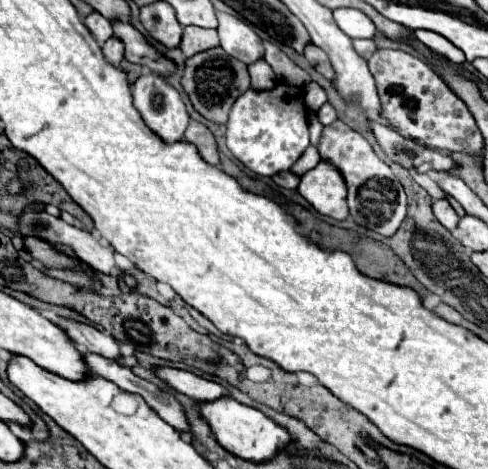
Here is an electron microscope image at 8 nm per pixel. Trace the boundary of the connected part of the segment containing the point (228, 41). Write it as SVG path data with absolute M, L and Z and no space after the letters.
M218 11L218 35L220 35L220 47L240 59L242 63L254 63L262 57L264 49L260 45L260 37L252 31L250 23L242 17L234 17L230 13Z

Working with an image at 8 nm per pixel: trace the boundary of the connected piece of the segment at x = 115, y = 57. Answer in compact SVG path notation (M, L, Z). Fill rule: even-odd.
M110 37L102 51L106 53L106 59L112 63L112 65L120 65L120 59L124 57L124 49L122 49L122 41L118 41L118 37Z

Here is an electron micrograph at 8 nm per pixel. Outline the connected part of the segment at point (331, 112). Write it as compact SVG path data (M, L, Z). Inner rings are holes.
M324 103L324 105L320 107L320 111L318 111L318 119L320 119L320 123L330 125L330 123L336 119L336 109L334 109L330 103Z

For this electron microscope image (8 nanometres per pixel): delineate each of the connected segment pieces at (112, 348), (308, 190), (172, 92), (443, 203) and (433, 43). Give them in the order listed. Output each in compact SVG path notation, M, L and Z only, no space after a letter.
M58 317L56 325L66 335L70 335L70 339L76 343L76 347L82 353L92 351L92 353L100 353L108 359L116 359L120 355L120 347L114 341L114 337L96 329L96 327L92 327L92 325L88 325L88 323L80 323L80 321L74 321L74 319L68 319L68 317Z
M320 161L314 169L304 173L298 191L322 215L338 221L350 215L346 205L346 181L342 181L342 173L338 173L330 161Z
M156 73L140 75L132 87L134 87L132 89L134 107L142 113L142 119L146 121L146 125L154 133L158 133L164 141L168 141L168 143L184 139L184 131L188 127L188 113L186 113L184 101L182 101L182 97L180 97L178 91L164 77L156 75Z
M438 199L438 201L432 205L432 209L434 209L436 219L438 219L446 229L454 229L454 227L458 225L460 217L456 215L456 211L454 211L452 205L448 203L448 199Z
M424 29L414 31L414 35L418 37L418 41L422 41L432 52L442 53L444 57L450 57L452 63L458 63L460 65L460 63L466 61L464 59L464 53L458 51L456 45L452 45L450 41L446 41L446 37L442 37L442 35L432 33L432 31L424 31Z

